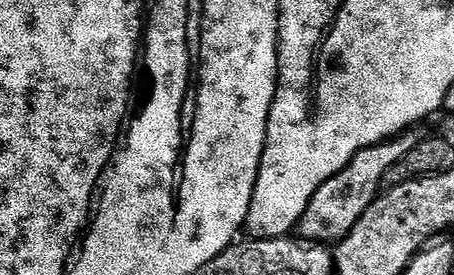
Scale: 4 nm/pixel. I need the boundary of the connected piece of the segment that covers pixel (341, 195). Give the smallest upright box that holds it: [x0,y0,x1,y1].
[300,130,422,246]

